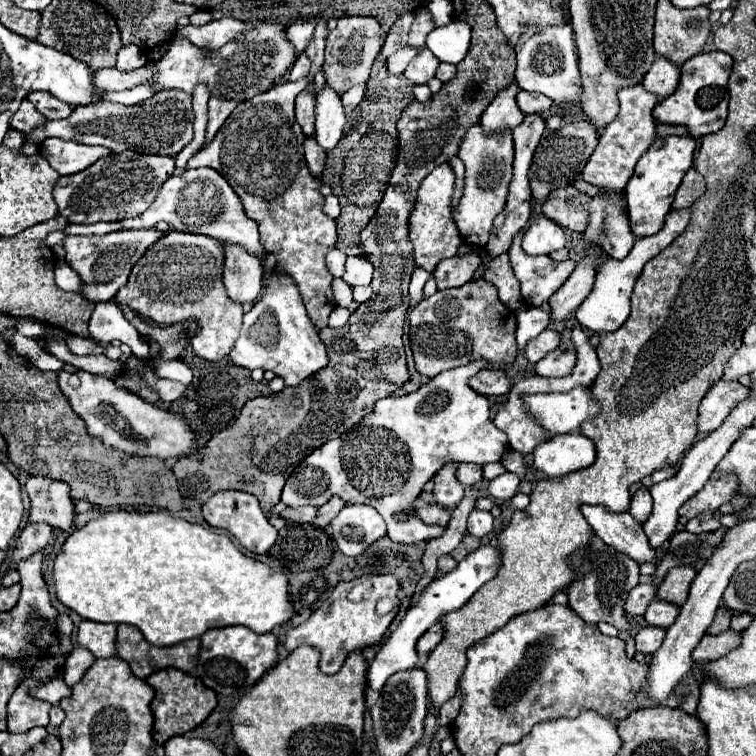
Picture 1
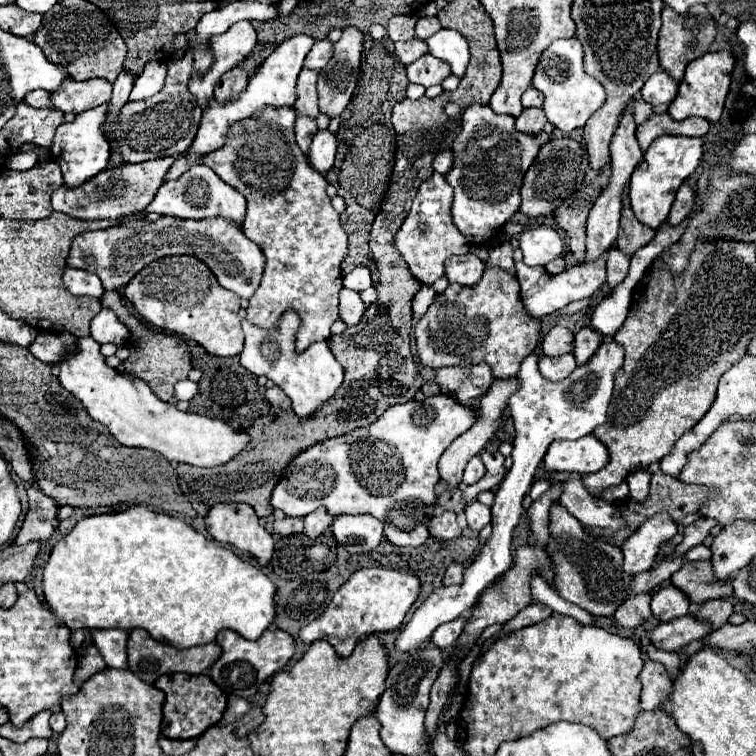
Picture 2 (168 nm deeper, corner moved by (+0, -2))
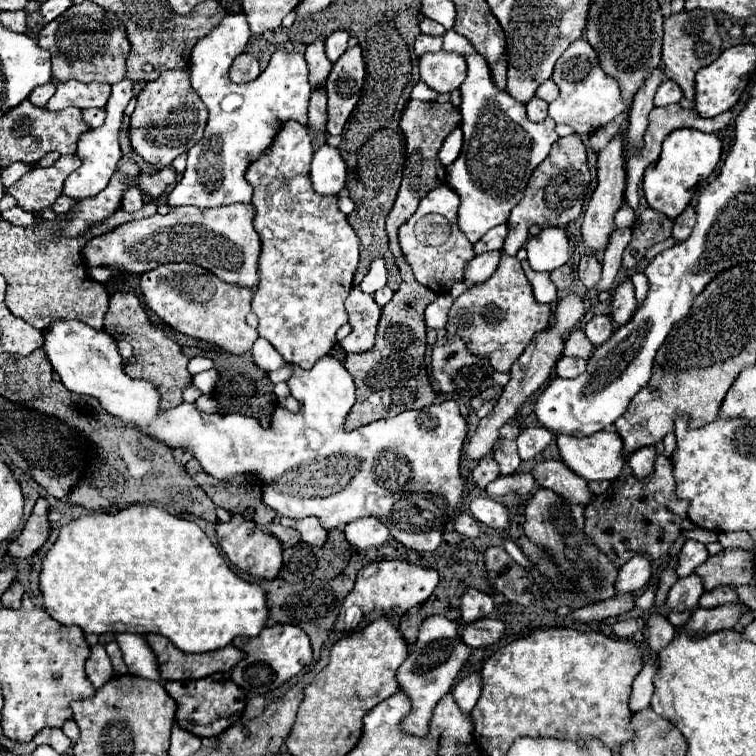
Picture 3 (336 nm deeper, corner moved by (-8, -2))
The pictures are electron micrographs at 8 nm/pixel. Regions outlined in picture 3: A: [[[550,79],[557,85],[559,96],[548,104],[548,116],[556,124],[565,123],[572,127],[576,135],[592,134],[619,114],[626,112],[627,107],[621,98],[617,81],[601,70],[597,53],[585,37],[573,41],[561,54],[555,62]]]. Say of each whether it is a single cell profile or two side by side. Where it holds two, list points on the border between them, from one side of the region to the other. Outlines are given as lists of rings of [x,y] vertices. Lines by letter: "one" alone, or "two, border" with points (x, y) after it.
A: one

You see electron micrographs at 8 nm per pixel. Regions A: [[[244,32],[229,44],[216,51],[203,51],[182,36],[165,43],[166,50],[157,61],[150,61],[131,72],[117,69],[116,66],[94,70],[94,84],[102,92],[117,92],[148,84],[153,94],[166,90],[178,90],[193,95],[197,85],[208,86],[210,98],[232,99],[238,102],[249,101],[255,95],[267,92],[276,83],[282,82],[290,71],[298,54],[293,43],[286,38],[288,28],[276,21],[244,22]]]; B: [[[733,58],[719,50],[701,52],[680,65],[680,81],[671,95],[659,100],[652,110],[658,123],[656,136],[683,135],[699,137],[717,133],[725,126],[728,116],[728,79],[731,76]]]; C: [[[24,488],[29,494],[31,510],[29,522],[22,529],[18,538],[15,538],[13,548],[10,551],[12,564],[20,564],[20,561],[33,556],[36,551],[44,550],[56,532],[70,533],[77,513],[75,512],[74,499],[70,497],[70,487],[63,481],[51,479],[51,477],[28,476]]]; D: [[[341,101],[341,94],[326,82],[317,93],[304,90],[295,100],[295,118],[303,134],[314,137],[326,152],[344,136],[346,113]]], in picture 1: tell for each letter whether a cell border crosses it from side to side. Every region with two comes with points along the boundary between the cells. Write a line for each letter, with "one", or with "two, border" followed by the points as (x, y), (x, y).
A: one
B: two, border (658, 124), (660, 122), (683, 125), (688, 135)
C: two, border (29, 522), (42, 521), (48, 523), (56, 531)
D: two, border (314, 93), (314, 115), (314, 136)

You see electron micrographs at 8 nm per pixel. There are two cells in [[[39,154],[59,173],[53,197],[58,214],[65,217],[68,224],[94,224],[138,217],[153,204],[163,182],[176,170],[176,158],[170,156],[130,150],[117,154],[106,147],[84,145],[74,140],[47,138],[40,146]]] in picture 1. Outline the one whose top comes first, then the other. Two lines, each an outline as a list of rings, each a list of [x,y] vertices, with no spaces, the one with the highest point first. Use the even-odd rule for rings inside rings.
[[[47,138],[40,146],[42,157],[59,176],[73,175],[94,165],[97,159],[107,156],[110,149],[102,146],[89,146],[81,142]]]
[[[130,150],[119,154],[109,152],[80,173],[59,176],[53,189],[58,214],[65,217],[68,224],[94,224],[138,217],[153,204],[163,182],[175,174],[175,170],[176,158],[170,156],[142,154]]]

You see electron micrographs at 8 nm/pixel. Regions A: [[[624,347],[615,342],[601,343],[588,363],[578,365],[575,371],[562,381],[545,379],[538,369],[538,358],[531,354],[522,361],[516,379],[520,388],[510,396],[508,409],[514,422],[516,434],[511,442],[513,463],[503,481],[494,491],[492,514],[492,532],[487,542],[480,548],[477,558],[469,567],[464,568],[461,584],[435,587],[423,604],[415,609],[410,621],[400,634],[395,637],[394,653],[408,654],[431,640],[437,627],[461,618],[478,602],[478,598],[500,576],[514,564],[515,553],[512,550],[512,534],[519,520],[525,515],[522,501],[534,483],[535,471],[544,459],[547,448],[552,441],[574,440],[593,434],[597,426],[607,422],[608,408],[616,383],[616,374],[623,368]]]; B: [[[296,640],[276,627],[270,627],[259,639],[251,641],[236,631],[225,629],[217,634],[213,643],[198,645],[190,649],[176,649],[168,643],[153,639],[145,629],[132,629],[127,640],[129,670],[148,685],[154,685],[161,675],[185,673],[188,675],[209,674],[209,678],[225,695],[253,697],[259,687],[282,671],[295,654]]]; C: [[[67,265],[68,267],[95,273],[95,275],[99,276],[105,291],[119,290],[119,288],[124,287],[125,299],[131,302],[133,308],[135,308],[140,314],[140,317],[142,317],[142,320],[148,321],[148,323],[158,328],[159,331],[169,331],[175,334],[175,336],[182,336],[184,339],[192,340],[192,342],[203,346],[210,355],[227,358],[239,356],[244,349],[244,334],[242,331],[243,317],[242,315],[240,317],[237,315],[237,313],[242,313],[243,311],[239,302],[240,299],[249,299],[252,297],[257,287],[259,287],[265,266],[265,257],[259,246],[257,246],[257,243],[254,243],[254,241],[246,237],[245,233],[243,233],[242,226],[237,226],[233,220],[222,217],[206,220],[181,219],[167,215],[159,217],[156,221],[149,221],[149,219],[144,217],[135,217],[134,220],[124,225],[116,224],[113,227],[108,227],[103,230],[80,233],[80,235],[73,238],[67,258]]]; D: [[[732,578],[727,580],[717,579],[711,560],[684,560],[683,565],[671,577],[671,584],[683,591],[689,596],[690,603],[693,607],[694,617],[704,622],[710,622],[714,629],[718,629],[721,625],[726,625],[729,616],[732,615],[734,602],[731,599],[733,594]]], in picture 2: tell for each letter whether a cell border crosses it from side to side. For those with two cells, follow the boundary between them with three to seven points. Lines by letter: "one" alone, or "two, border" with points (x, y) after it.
A: one
B: two, border (214, 641), (221, 649), (221, 653), (208, 669), (208, 673)
C: two, border (125, 287), (156, 258), (191, 254), (208, 268), (224, 288), (231, 290), (240, 298)
D: two, border (730, 599), (727, 597), (717, 597), (705, 600), (695, 606)

